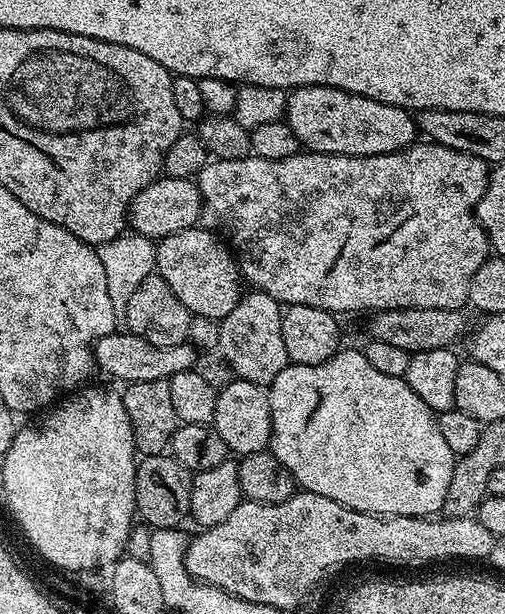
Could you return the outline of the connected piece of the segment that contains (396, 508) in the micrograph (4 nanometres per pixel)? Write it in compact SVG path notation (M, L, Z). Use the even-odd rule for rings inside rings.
M340 349L338 354L334 354L329 360L325 360L321 364L288 364L281 372L277 372L277 376L271 381L269 387L269 397L271 399L271 445L270 453L277 456L277 460L281 460L281 464L285 464L285 468L289 468L289 472L295 477L296 487L300 491L316 494L317 496L329 496L329 500L337 500L337 504L341 504L345 508L353 508L357 512L365 512L366 514L377 514L380 516L409 516L410 518L426 518L435 516L440 513L445 504L445 496L449 492L449 480L453 480L453 468L457 461L457 455L449 452L449 444L441 437L441 428L439 427L439 419L436 411L429 408L429 404L425 404L425 400L421 400L421 396L417 396L417 392L413 392L413 388L409 388L407 381L393 376L385 376L385 372L377 372L377 368L373 368L373 364L369 364L369 360L363 355L362 349L347 350Z

